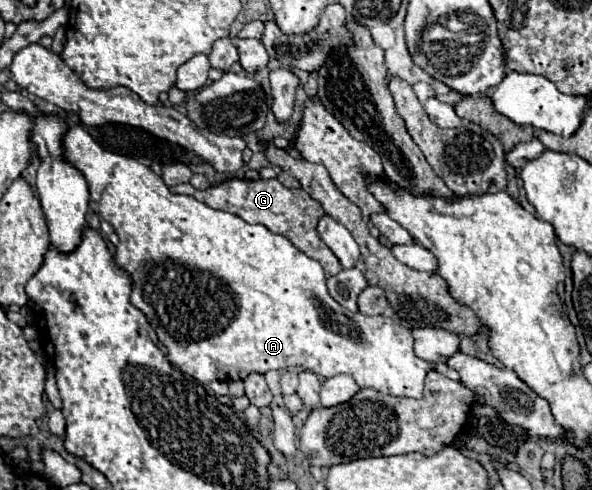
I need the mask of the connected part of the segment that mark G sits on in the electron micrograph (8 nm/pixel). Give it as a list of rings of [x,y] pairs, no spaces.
[[[231,178],[231,180],[225,180],[221,184],[211,186],[207,190],[197,190],[191,184],[179,184],[179,186],[173,186],[171,192],[193,196],[193,198],[205,202],[207,206],[211,206],[215,210],[231,212],[249,224],[267,226],[273,234],[281,234],[281,236],[289,238],[303,254],[321,262],[327,276],[334,276],[342,270],[337,257],[323,244],[323,240],[317,234],[317,224],[319,224],[319,218],[325,216],[325,210],[321,208],[321,204],[317,200],[313,200],[301,188],[285,188],[277,178],[275,180]]]

